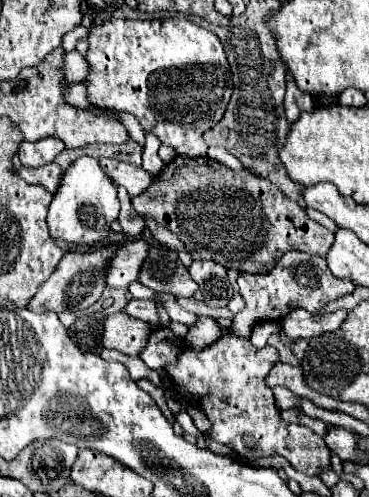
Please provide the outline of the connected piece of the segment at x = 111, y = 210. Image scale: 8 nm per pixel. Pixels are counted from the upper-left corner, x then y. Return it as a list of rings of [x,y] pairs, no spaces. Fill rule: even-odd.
[[[79,157],[65,173],[59,191],[55,193],[49,215],[47,227],[53,239],[63,239],[73,245],[95,245],[109,237],[111,223],[119,217],[119,199],[115,183],[101,171],[97,159],[93,157]]]

